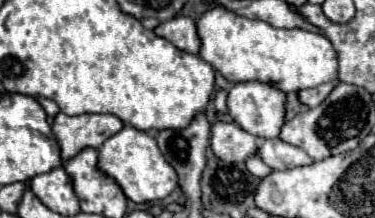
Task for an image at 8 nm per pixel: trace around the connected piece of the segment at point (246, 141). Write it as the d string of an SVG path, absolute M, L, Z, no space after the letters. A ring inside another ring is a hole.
M215 122L209 144L219 160L231 164L245 162L249 156L255 156L259 148L257 138L233 122Z

